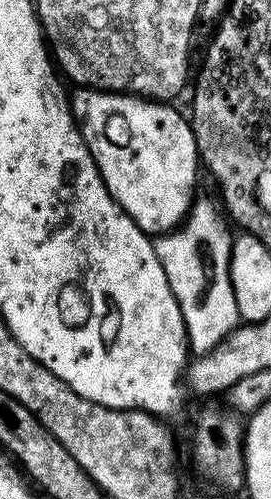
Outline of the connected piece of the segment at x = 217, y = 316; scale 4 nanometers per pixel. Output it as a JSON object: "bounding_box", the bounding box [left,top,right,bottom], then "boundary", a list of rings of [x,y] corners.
{"bounding_box":[154,200,240,355],"boundary":[[[204,200],[191,205],[180,227],[157,237],[154,242],[154,251],[185,322],[187,343],[195,355],[210,353],[240,320],[230,282],[232,242],[215,208]]]}

